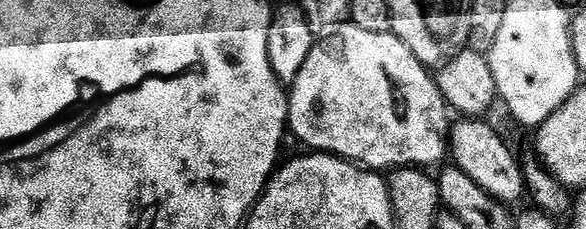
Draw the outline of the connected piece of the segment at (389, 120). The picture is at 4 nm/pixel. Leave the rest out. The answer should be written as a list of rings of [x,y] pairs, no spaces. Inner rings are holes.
[[[341,23],[336,26],[325,38],[318,40],[307,55],[306,62],[295,75],[287,93],[287,129],[294,133],[309,151],[318,153],[332,153],[334,157],[341,157],[345,161],[351,161],[358,167],[364,167],[370,171],[392,171],[395,169],[407,169],[410,167],[429,167],[425,165],[440,166],[441,160],[447,157],[447,133],[441,130],[441,124],[445,121],[446,110],[443,108],[441,93],[437,90],[437,82],[432,72],[428,73],[426,66],[415,57],[407,46],[401,42],[393,32],[376,33],[375,31],[363,31],[358,25]]]

